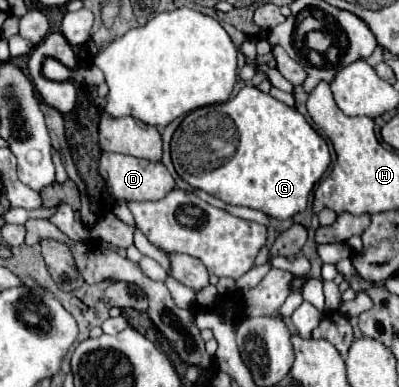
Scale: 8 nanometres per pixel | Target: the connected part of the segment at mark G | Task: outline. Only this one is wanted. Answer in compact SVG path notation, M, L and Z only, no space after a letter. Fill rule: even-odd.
M245 85L233 99L189 113L173 133L171 157L175 171L191 187L211 193L227 205L245 205L275 219L289 219L295 213L305 211L313 185L321 179L331 163L327 143L325 147L321 145L323 139L319 133L297 109L283 105L253 85Z

